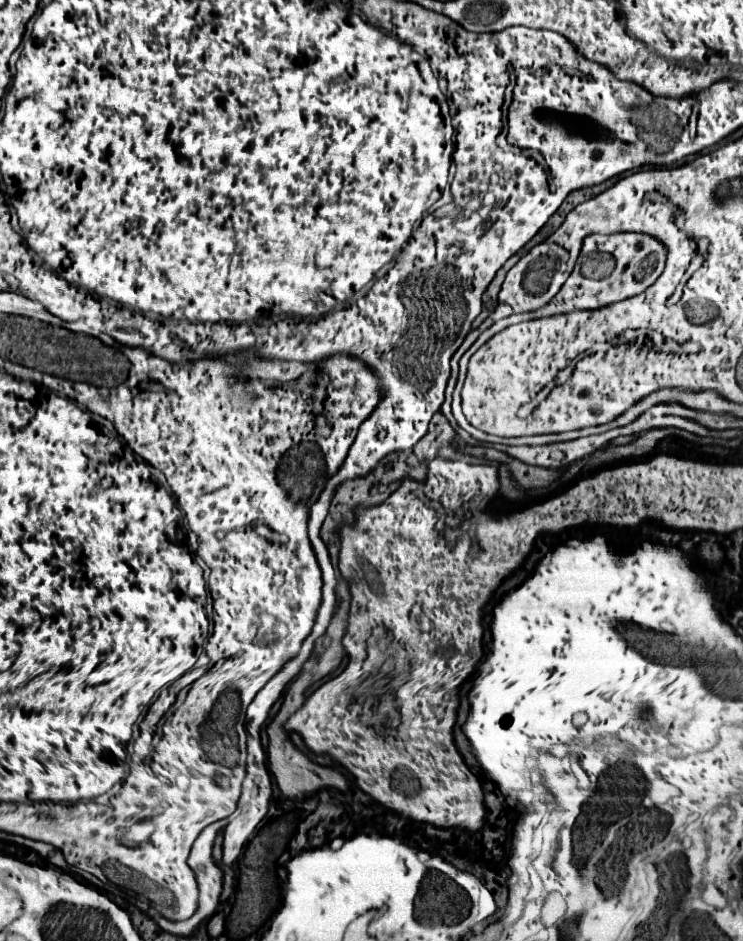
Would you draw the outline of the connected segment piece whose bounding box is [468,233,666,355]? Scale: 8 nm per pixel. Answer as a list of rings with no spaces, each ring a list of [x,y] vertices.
[[[616,233],[616,235],[608,235],[608,247],[612,247],[612,257],[616,261],[614,271],[600,281],[594,279],[586,279],[580,271],[574,271],[568,281],[564,283],[564,287],[560,289],[560,293],[542,309],[537,309],[535,312],[514,314],[512,317],[506,317],[498,323],[494,323],[490,329],[486,329],[480,339],[476,341],[478,345],[474,345],[468,355],[472,355],[486,339],[494,337],[500,329],[506,329],[514,323],[520,323],[533,319],[542,319],[546,315],[564,315],[570,311],[586,311],[586,309],[598,309],[598,307],[606,307],[608,303],[616,303],[620,301],[620,297],[634,297],[640,295],[642,291],[646,291],[664,271],[664,261],[666,261],[666,249],[656,241],[656,239],[640,239],[638,233]]]

